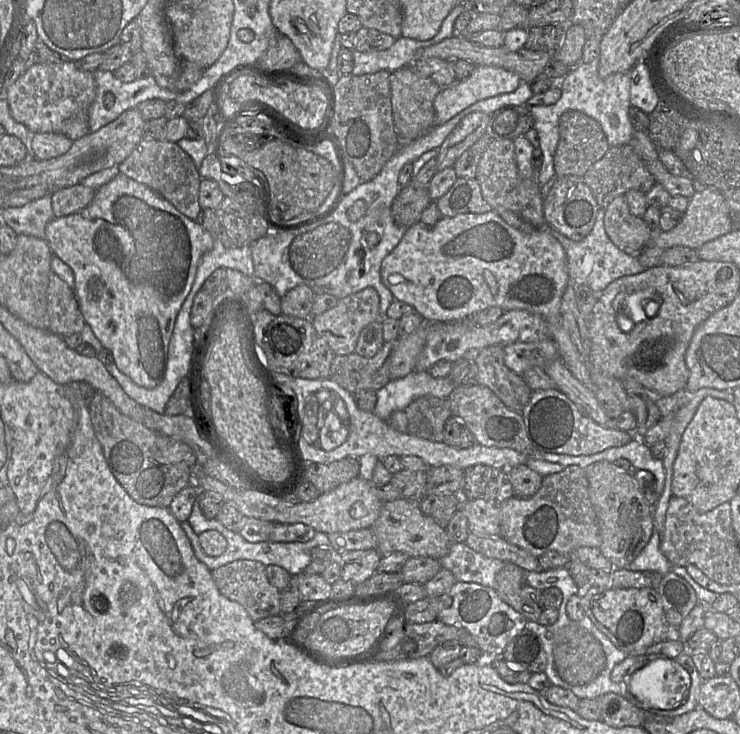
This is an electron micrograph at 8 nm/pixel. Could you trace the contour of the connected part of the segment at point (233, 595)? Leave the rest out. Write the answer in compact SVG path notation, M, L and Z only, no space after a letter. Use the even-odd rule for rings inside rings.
M238 559L211 571L219 592L240 604L253 623L268 616L281 614L280 591L268 580L266 566L256 560Z

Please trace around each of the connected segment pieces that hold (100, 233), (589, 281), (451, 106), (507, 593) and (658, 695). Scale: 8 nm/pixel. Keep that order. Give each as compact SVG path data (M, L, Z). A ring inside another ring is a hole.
M119 173L110 182L97 190L91 203L83 210L51 220L46 226L44 239L49 244L53 254L72 269L74 274L74 293L85 323L90 326L102 347L112 353L113 363L123 374L127 375L141 387L152 389L159 385L166 372L169 342L176 317L191 291L202 256L213 248L214 236L203 229L195 220L191 220L179 212L169 201L149 187Z
M600 207L591 232L581 241L573 241L547 224L544 228L563 246L570 279L574 283L588 286L597 293L601 293L612 281L618 278L639 274L646 269L638 261L637 255L623 252L610 240L605 230L604 217L605 209Z
M475 66L472 74L442 87L433 101L435 126L443 125L478 101L513 92L522 80L515 72L494 66Z
M506 563L496 575L496 593L527 620L538 620L545 608L541 591L527 584L525 570Z
M656 659L633 672L628 680L629 693L638 701L662 710L680 706L687 698L691 686L689 673L673 659Z

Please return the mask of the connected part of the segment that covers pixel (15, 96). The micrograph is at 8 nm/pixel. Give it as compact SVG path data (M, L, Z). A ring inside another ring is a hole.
M63 60L53 64L32 64L8 89L6 99L13 118L33 133L61 133L62 123L77 111L87 111L96 96L94 72Z

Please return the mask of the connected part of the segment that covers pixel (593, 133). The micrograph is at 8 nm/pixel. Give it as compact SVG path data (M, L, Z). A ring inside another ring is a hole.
M569 110L559 120L559 142L554 155L556 177L583 177L592 164L610 149L607 136L595 119L578 110Z

